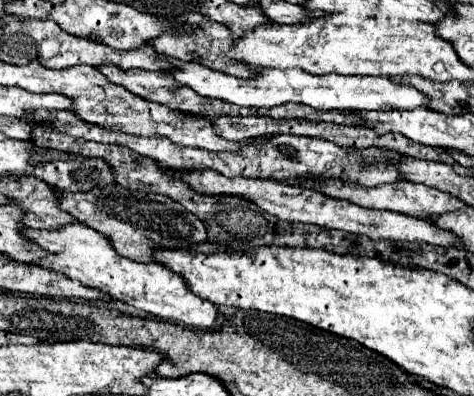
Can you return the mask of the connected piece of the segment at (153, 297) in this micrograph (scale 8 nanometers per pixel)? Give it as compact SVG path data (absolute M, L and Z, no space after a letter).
M81 223L61 225L57 229L23 229L23 235L35 243L37 247L49 251L47 257L37 259L35 265L43 269L51 269L55 273L65 275L67 279L79 281L85 287L99 289L111 299L133 305L141 311L147 311L155 317L177 321L189 327L211 327L217 317L217 307L195 293L191 293L183 281L183 277L171 273L167 267L159 263L137 263L133 259L115 255L107 243L103 243L103 235L95 235L89 227Z

